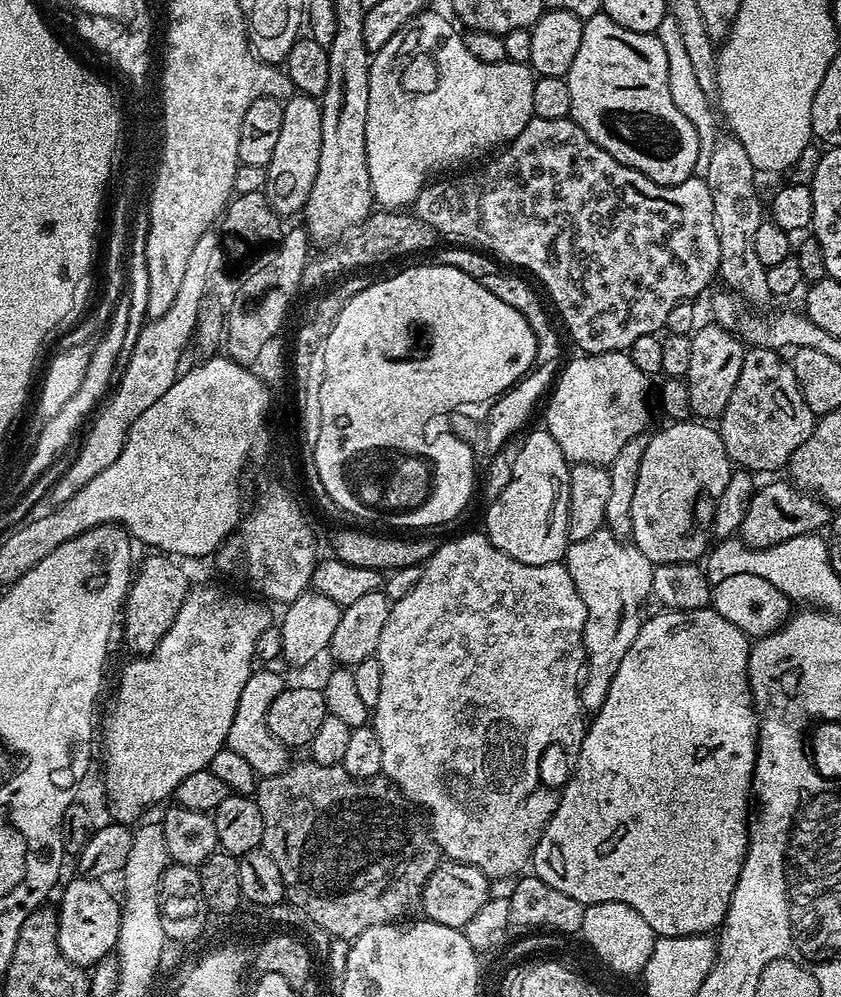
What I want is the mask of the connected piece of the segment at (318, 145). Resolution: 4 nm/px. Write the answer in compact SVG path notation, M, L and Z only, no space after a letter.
M293 95L283 101L282 131L274 145L274 155L264 169L263 194L280 218L303 213L314 174L318 174L318 154L322 154L322 114L320 100L315 96Z

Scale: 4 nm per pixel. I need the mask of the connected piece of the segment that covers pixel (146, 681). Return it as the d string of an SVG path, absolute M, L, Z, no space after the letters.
M193 587L189 591L188 597L184 599L182 610L178 610L178 618L174 618L174 626L170 626L170 630L166 630L166 634L158 642L154 651L137 655L132 658L136 660L130 661L121 670L120 681L116 684L116 697L113 698L112 709L108 712L108 725L104 728L104 792L108 795L108 808L112 811L111 819L115 823L125 826L135 825L140 820L138 818L143 814L144 808L150 807L151 804L161 803L160 805L163 805L165 803L163 800L167 796L169 799L175 793L178 782L182 782L182 778L194 774L194 770L208 767L214 754L218 754L218 750L222 750L229 743L234 722L234 710L238 710L238 698L242 694L242 686L246 686L246 682L252 677L254 671L252 660L257 659L256 643L258 638L262 638L262 630L273 627L274 624L274 616L272 620L271 614L268 613L269 605L251 595L248 596L239 596L236 592L223 592L220 588Z

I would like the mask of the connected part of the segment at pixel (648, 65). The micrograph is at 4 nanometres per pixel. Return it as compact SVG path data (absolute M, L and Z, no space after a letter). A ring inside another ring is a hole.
M606 15L584 21L582 46L567 77L571 119L606 154L662 186L693 179L698 130L670 98L668 59L659 35L618 26Z

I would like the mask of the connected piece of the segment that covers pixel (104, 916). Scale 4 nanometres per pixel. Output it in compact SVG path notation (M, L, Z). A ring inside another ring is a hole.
M75 878L63 885L56 917L56 941L62 954L79 968L91 969L115 949L121 922L121 901L112 897L107 883L96 878Z

